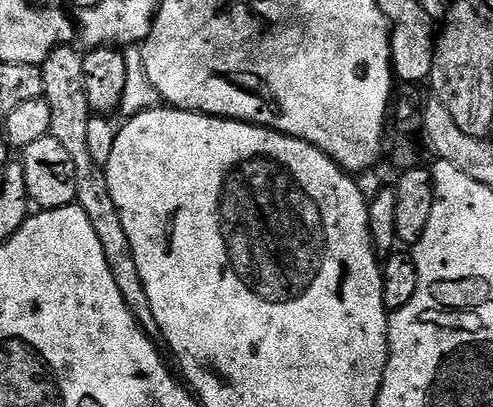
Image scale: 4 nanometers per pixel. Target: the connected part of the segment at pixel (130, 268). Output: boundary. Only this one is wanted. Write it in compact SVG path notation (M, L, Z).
M62 44L55 48L43 61L41 67L43 70L43 91L44 99L50 106L51 114L51 135L57 138L71 154L74 162L75 173L78 178L80 193L77 197L77 203L80 208L83 208L86 214L89 215L90 222L97 232L97 236L101 239L101 248L105 254L106 261L109 263L110 273L113 274L113 280L117 284L118 290L121 292L125 304L133 314L135 322L138 323L141 329L152 338L159 336L159 327L157 320L153 317L152 306L149 305L149 296L145 291L145 286L141 280L140 271L137 270L136 259L133 258L132 246L129 245L128 235L125 234L125 228L121 224L119 211L116 204L113 202L112 195L109 194L108 180L106 169L93 161L92 155L89 154L89 142L86 141L88 134L88 122L93 115L90 106L88 105L88 96L85 94L85 78L83 56L77 51L69 48L70 45Z

